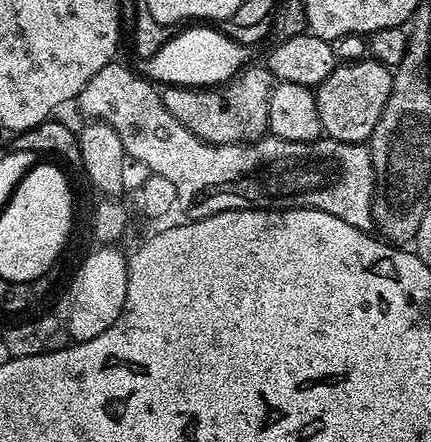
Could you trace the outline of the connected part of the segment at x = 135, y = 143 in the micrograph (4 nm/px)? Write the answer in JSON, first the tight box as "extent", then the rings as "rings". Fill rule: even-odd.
{"extent":[75,61,377,231],"rings":[[[121,61],[109,63],[103,69],[99,69],[99,73],[95,73],[95,77],[91,77],[91,81],[87,81],[87,85],[81,91],[75,100],[76,106],[81,106],[81,111],[93,121],[100,121],[111,125],[119,133],[119,141],[123,141],[123,149],[126,156],[130,160],[133,159],[137,163],[142,163],[146,167],[146,172],[165,177],[175,185],[175,193],[177,194],[178,208],[186,211],[190,220],[206,219],[215,213],[223,213],[224,211],[272,211],[274,209],[284,209],[286,207],[310,207],[311,209],[319,209],[323,213],[331,213],[335,217],[339,217],[343,221],[347,221],[347,225],[355,225],[355,229],[360,231],[369,231],[373,227],[373,190],[377,184],[375,177],[375,169],[371,161],[371,153],[368,146],[363,143],[344,143],[343,141],[335,141],[328,137],[322,137],[304,143],[303,141],[287,141],[286,139],[278,139],[276,137],[262,137],[254,139],[252,143],[205,143],[199,137],[195,137],[195,133],[191,133],[191,129],[187,129],[179,121],[175,121],[175,117],[171,117],[171,113],[167,109],[167,105],[163,105],[161,100],[161,91],[145,75],[133,72],[131,68],[124,67]]]}

